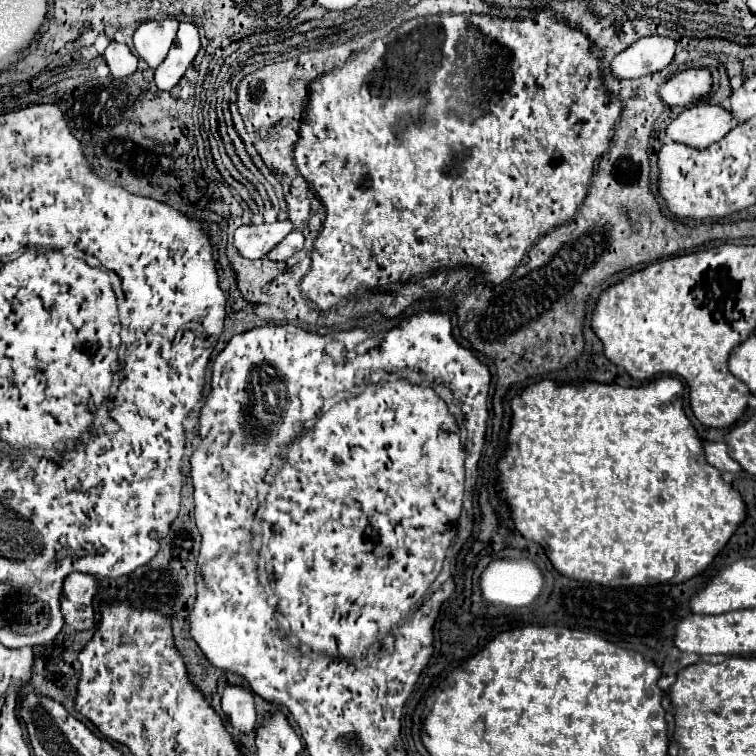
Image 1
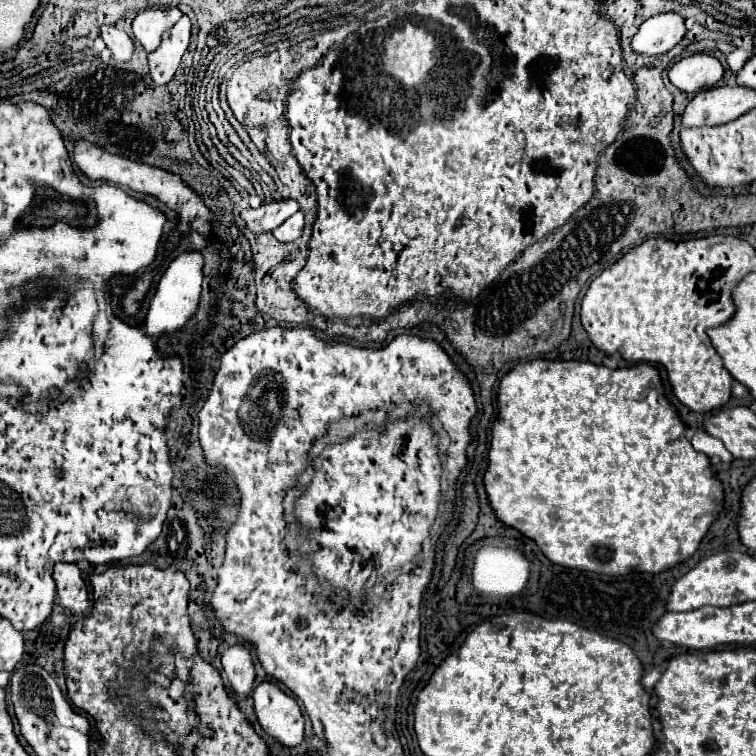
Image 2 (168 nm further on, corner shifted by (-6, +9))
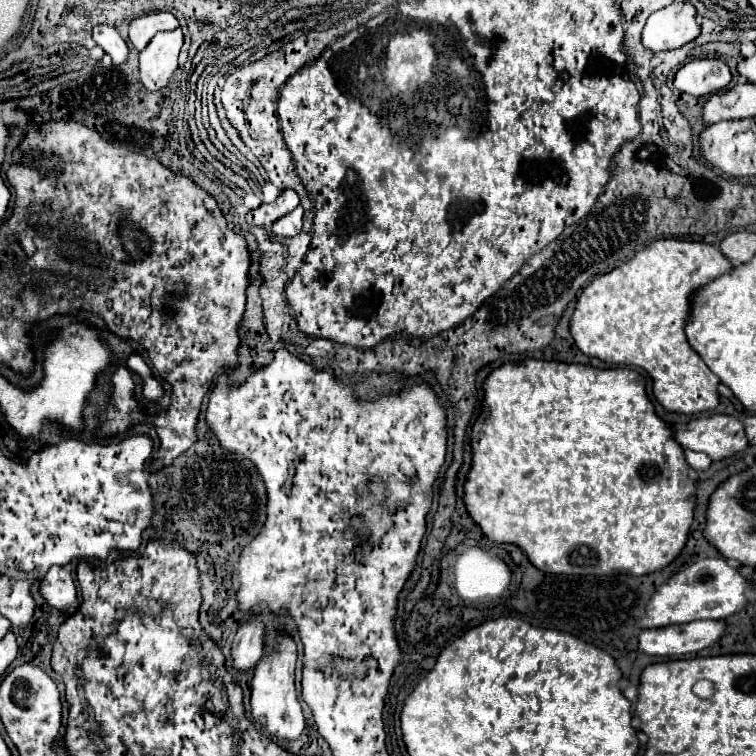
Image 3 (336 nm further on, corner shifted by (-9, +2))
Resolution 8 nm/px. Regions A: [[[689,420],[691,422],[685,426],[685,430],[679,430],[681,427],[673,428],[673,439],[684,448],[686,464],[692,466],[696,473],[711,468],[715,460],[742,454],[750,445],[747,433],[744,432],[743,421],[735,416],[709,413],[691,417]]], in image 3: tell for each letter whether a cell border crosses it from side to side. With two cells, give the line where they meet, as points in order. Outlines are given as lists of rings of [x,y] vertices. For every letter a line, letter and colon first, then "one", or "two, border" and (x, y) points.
A: two, border (684, 449), (701, 451), (714, 460)

